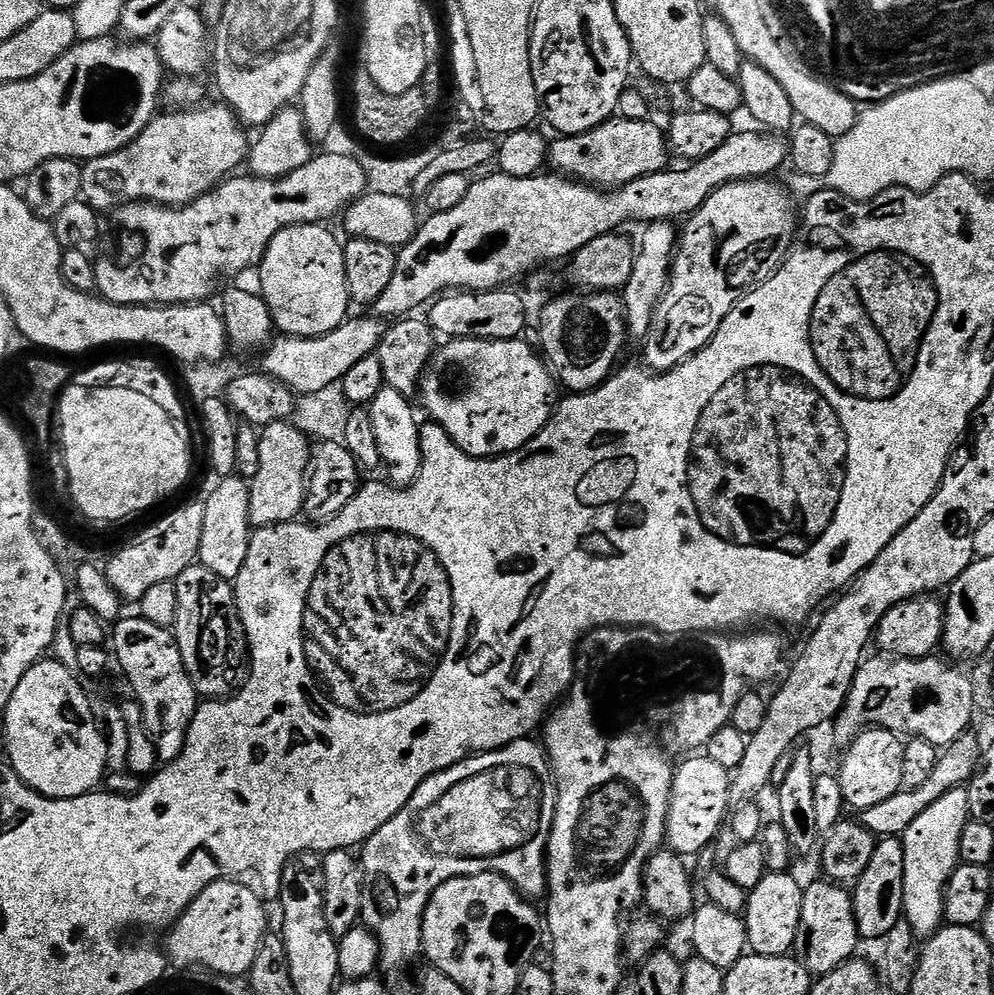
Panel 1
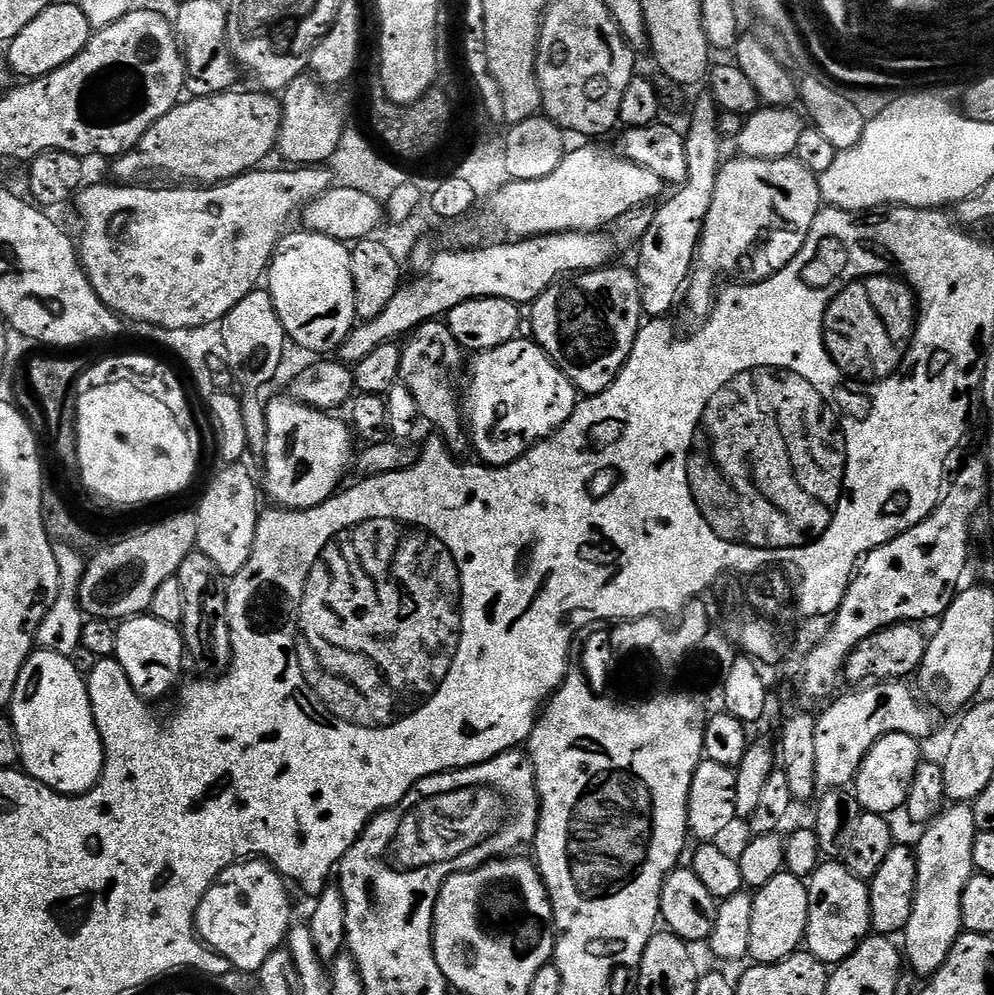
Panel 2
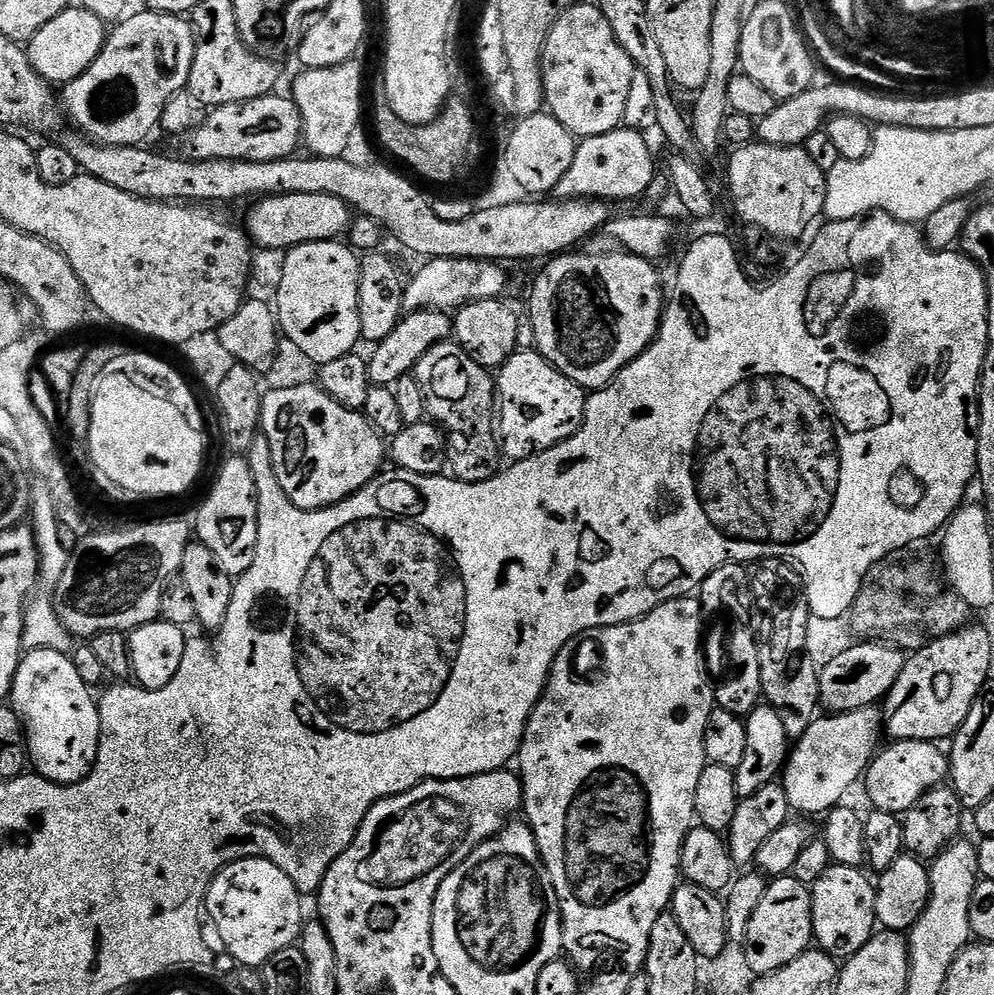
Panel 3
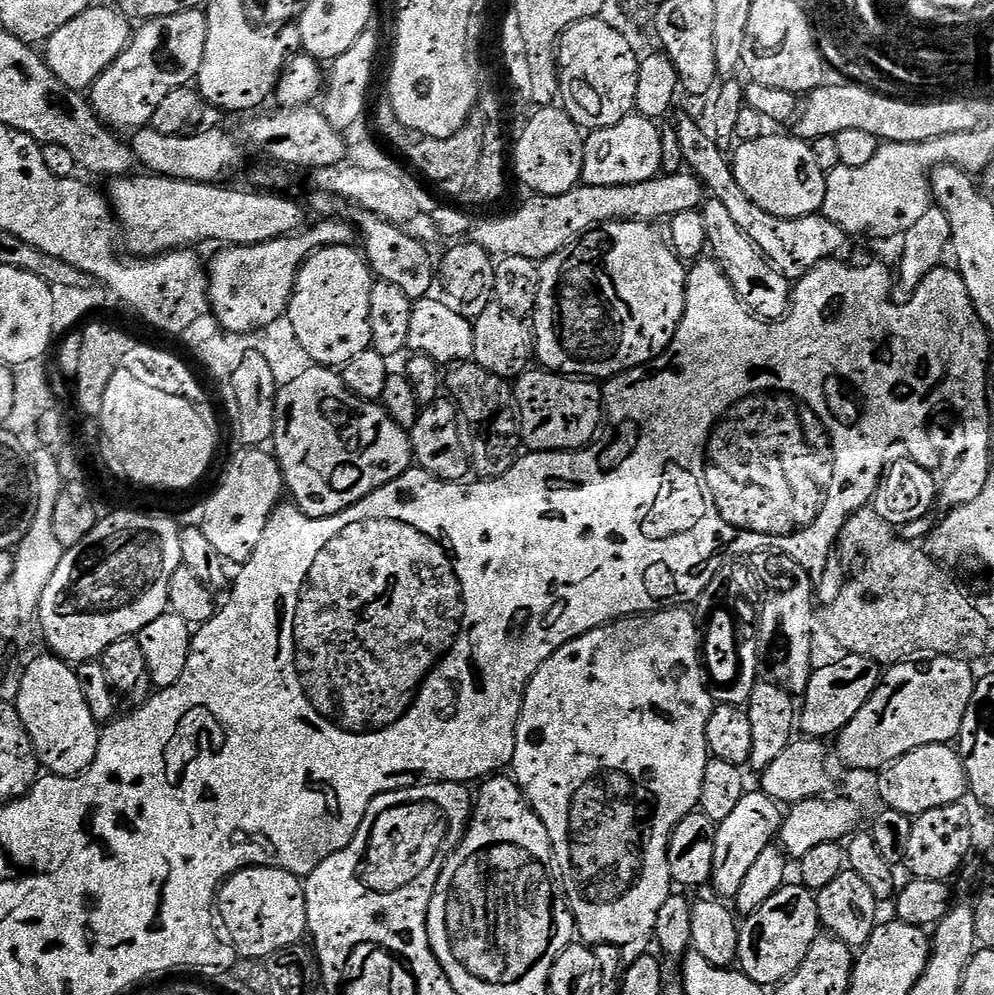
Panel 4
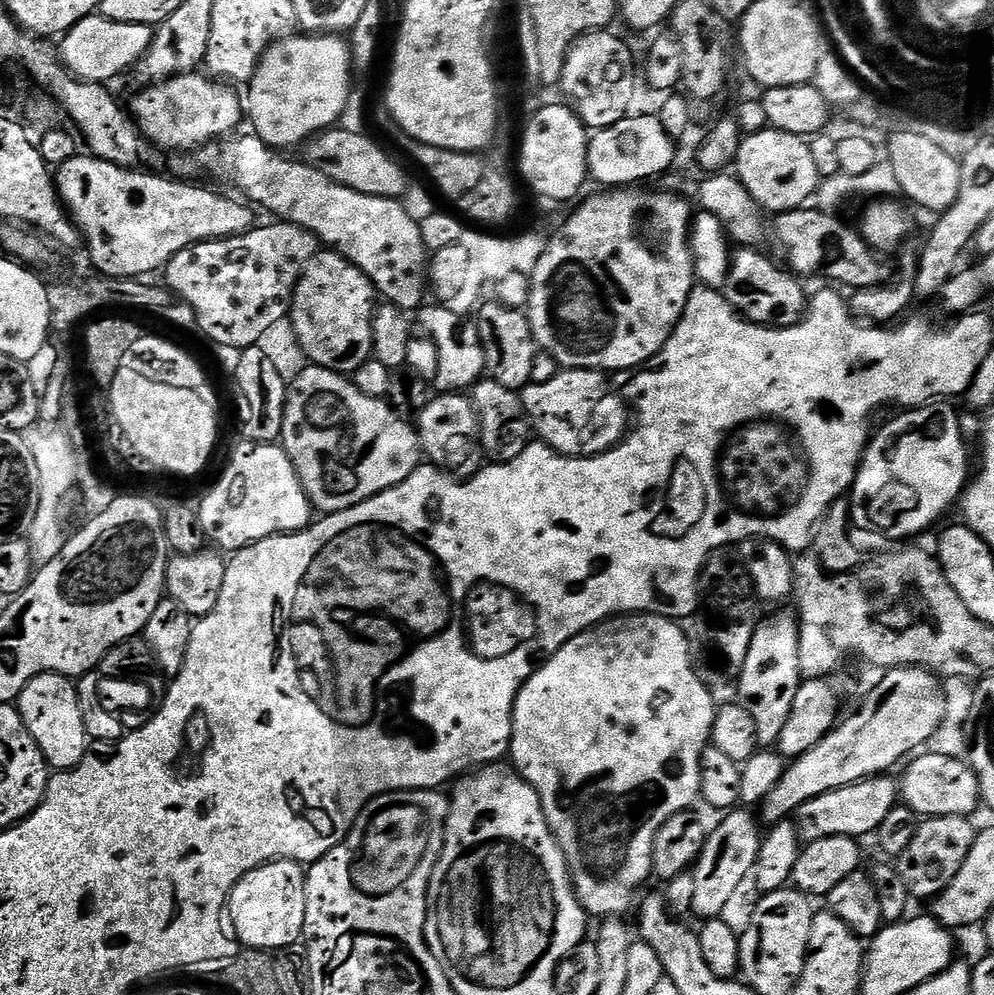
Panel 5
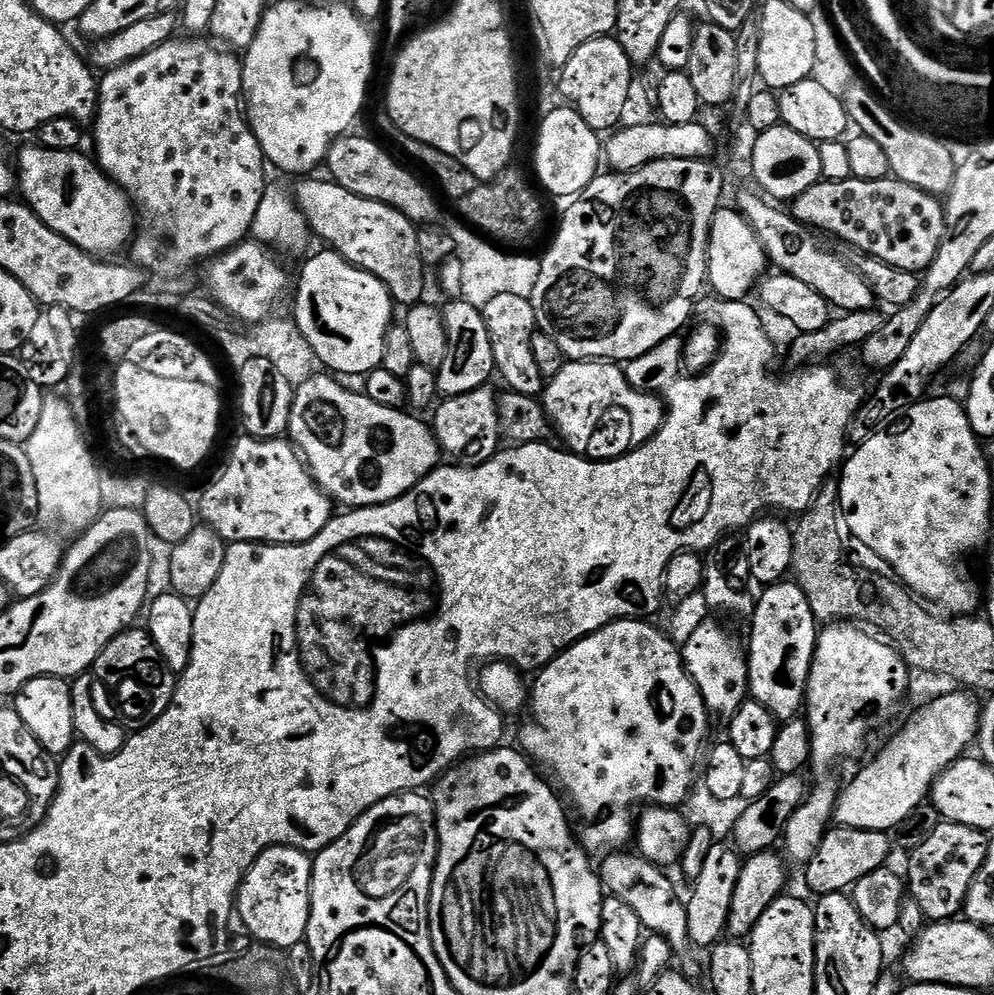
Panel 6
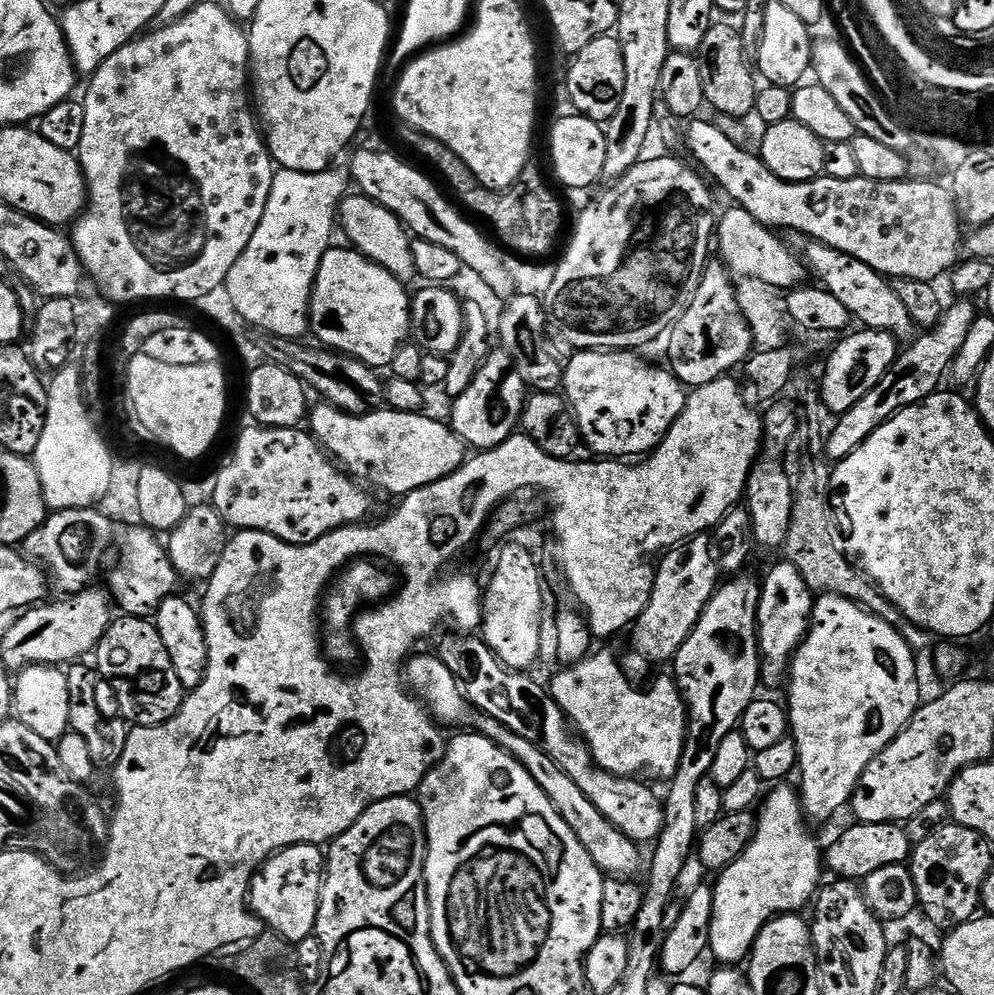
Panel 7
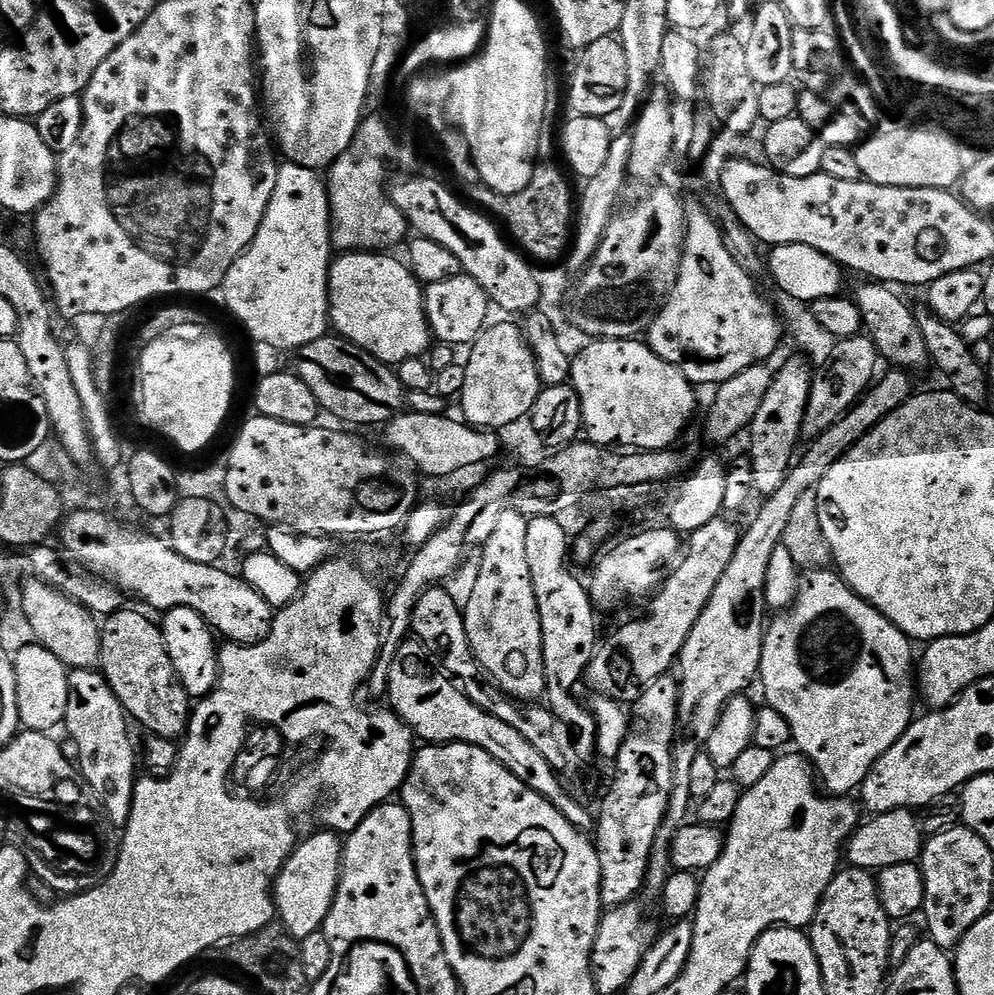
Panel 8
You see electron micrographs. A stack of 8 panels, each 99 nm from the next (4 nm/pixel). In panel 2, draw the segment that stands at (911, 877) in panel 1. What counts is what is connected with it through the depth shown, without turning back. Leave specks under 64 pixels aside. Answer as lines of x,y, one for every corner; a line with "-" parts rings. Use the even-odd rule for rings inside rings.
956,802
923,829
916,853
916,893
910,922
902,933
906,964
917,977
933,976
946,962
956,939
962,934
962,890
974,874
974,844
978,829
972,805

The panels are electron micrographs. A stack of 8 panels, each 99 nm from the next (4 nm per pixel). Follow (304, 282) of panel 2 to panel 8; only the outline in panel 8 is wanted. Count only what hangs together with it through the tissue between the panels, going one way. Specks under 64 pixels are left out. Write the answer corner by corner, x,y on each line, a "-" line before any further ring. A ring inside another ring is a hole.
349,252
337,255
328,269
328,318
335,335
344,337
350,343
353,343
354,346
369,352
376,360
380,360
381,363
389,366
401,364
404,360
414,360
423,357
434,340
432,333
428,331
428,319
424,313
424,288
420,281
413,276
412,270
408,267
407,263
403,259
395,260
392,254

